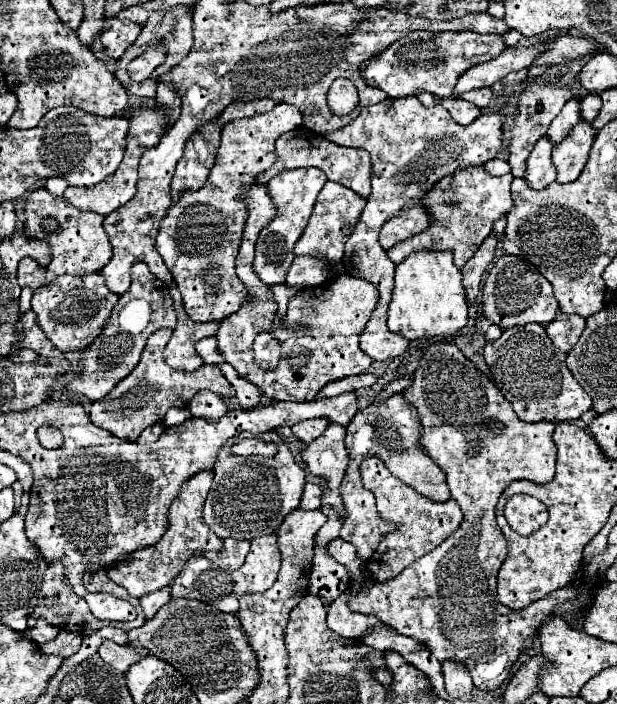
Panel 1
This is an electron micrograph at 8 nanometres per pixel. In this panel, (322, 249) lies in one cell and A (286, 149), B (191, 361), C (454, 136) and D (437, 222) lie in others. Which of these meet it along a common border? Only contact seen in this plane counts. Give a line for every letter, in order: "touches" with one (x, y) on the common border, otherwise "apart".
A: touches (347, 187)
B: apart
C: touches (353, 229)
D: apart

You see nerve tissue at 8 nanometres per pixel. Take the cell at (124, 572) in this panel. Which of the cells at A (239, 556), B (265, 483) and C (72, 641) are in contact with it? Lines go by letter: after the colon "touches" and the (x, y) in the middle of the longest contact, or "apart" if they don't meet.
A: touches (216, 550)
B: touches (202, 514)
C: apart

